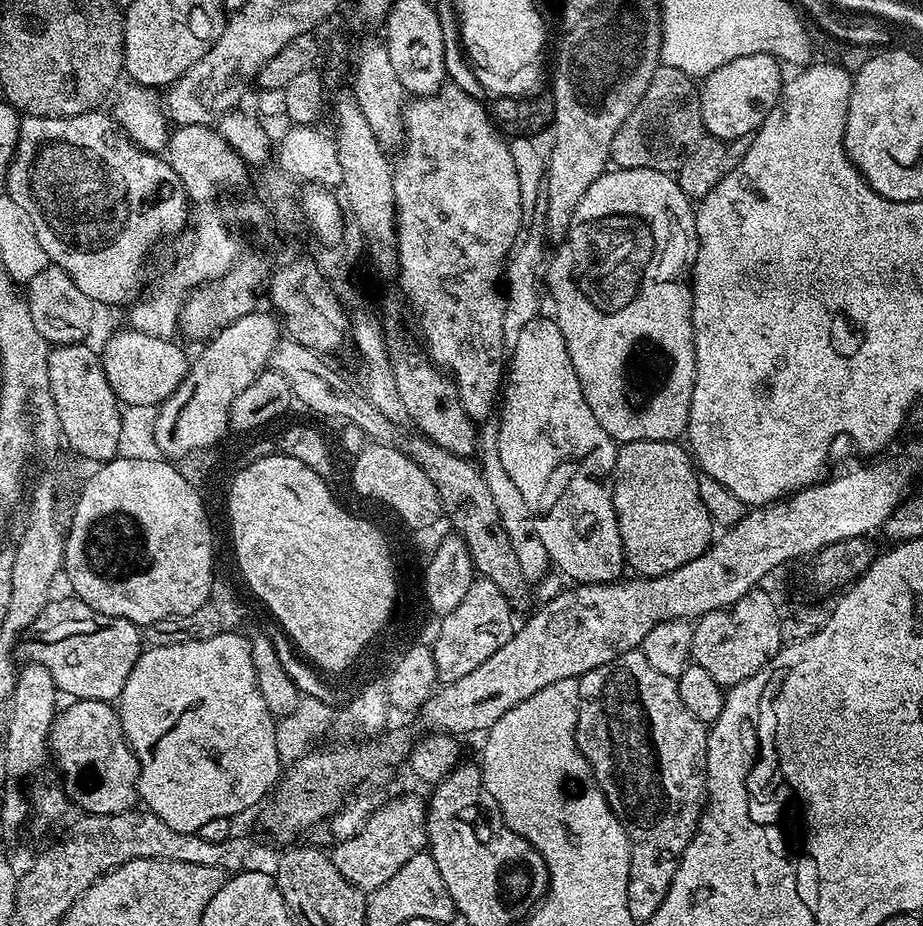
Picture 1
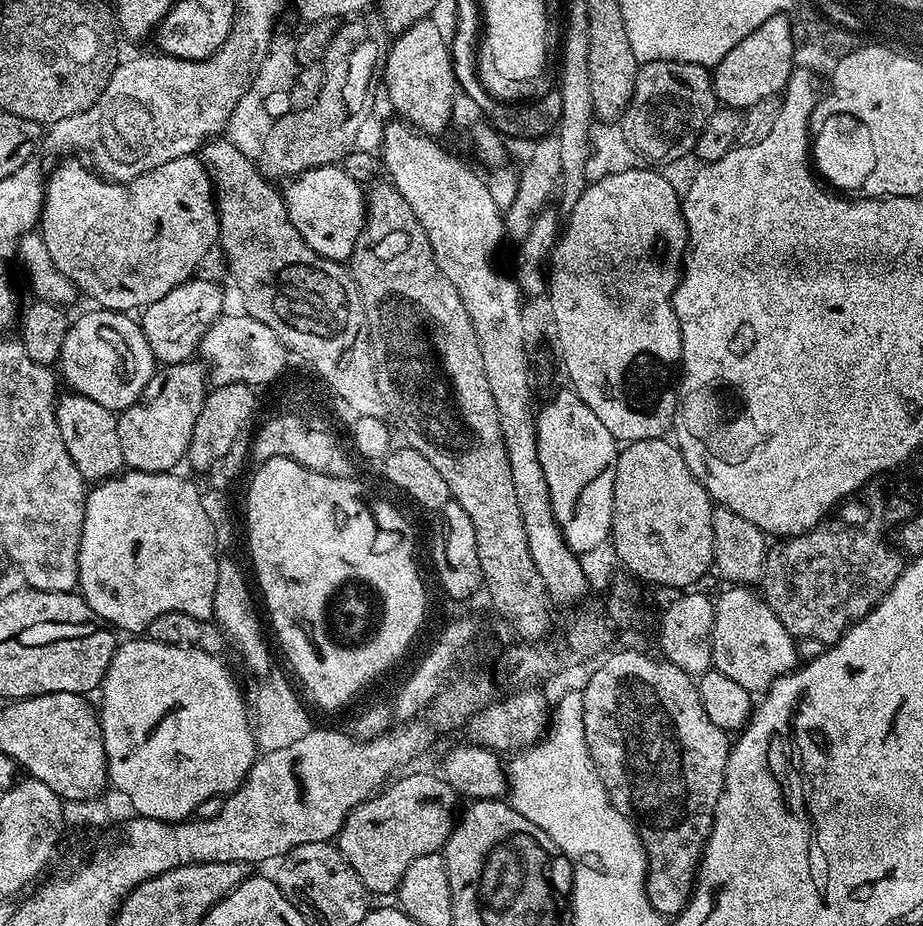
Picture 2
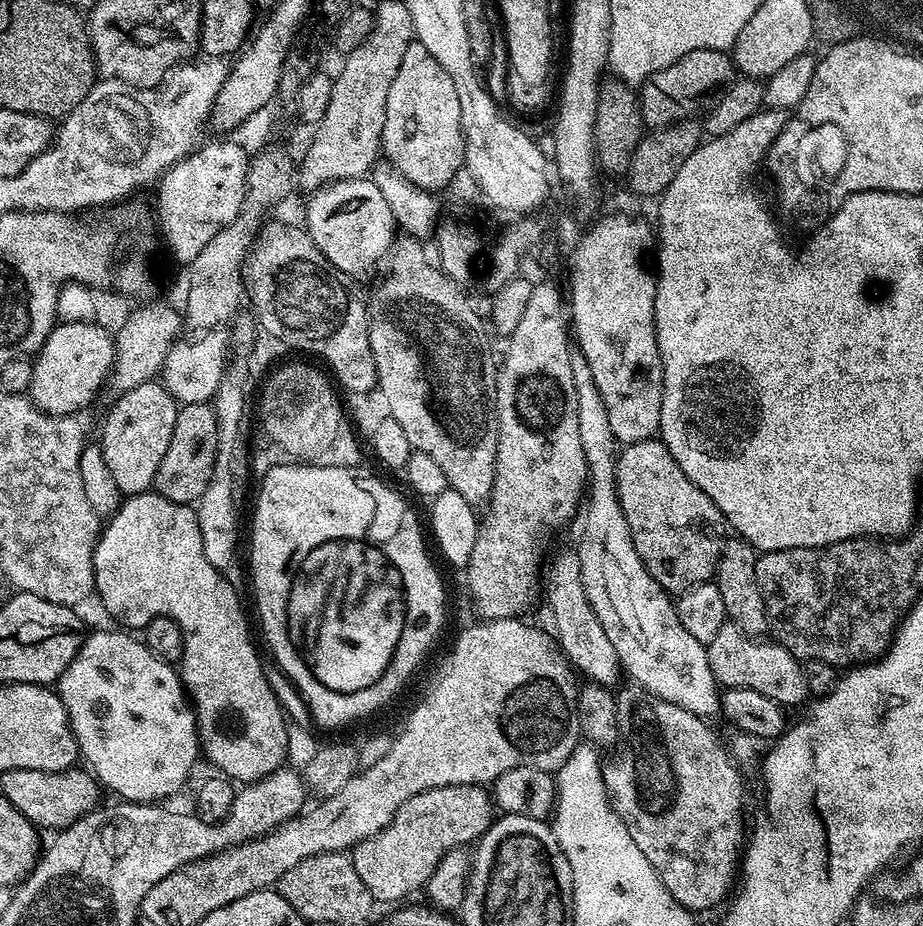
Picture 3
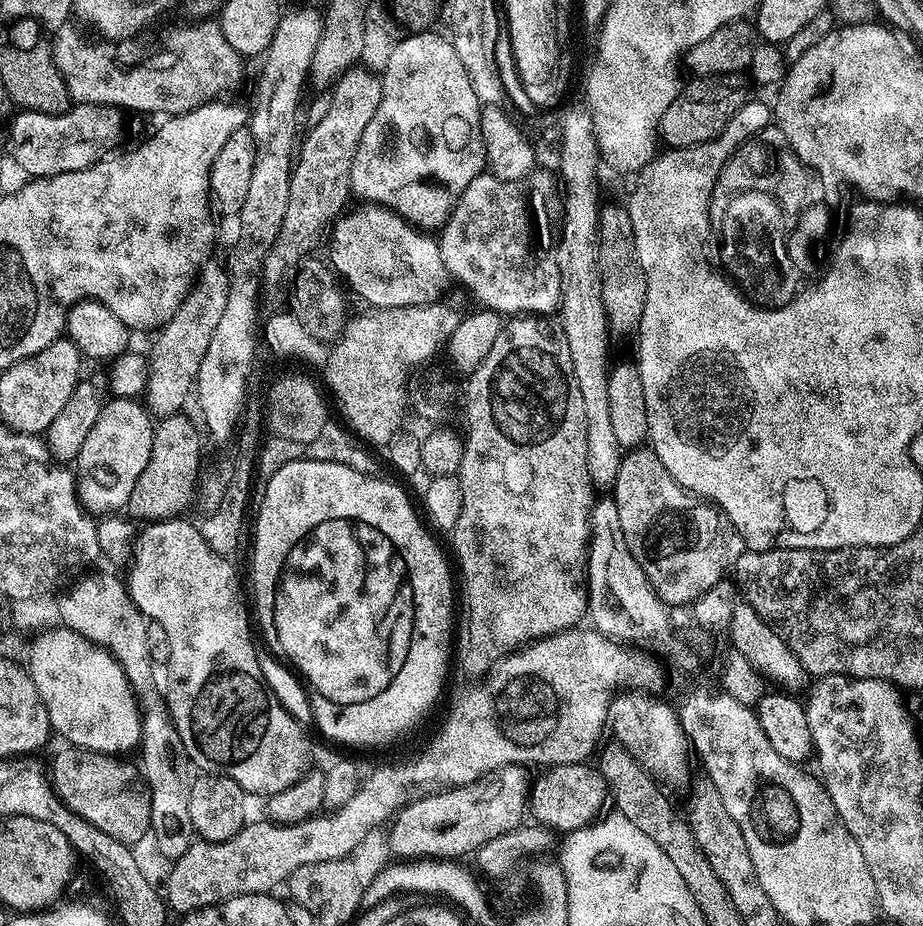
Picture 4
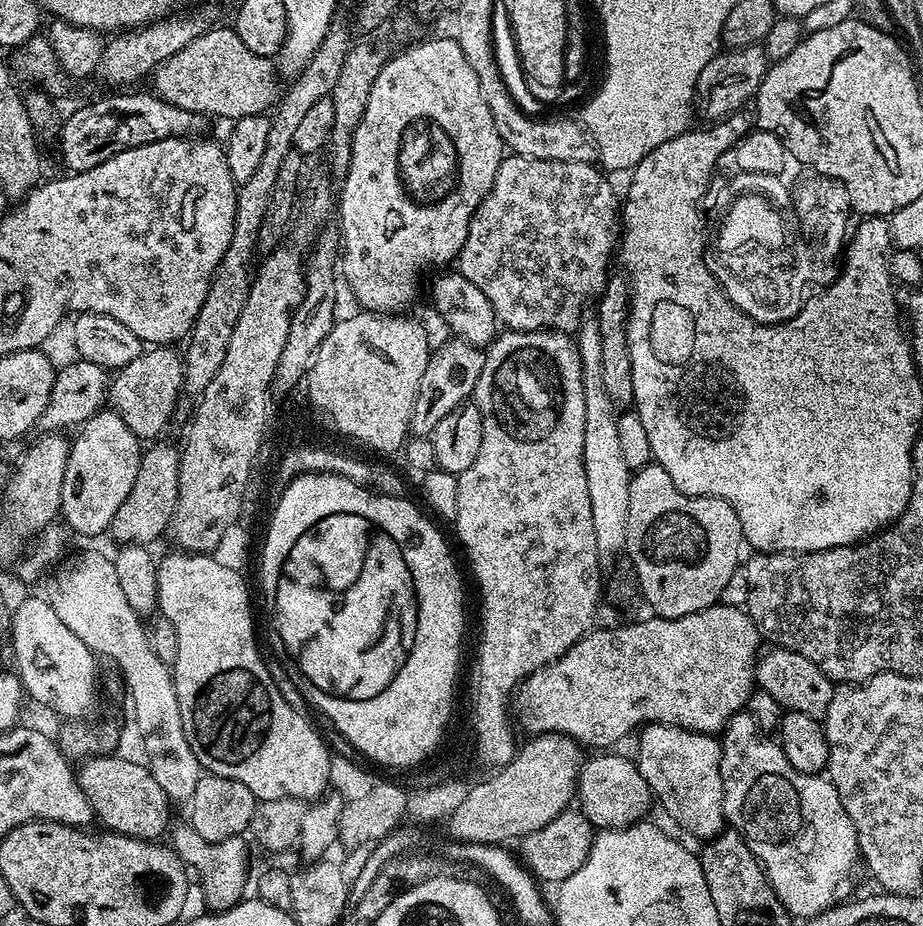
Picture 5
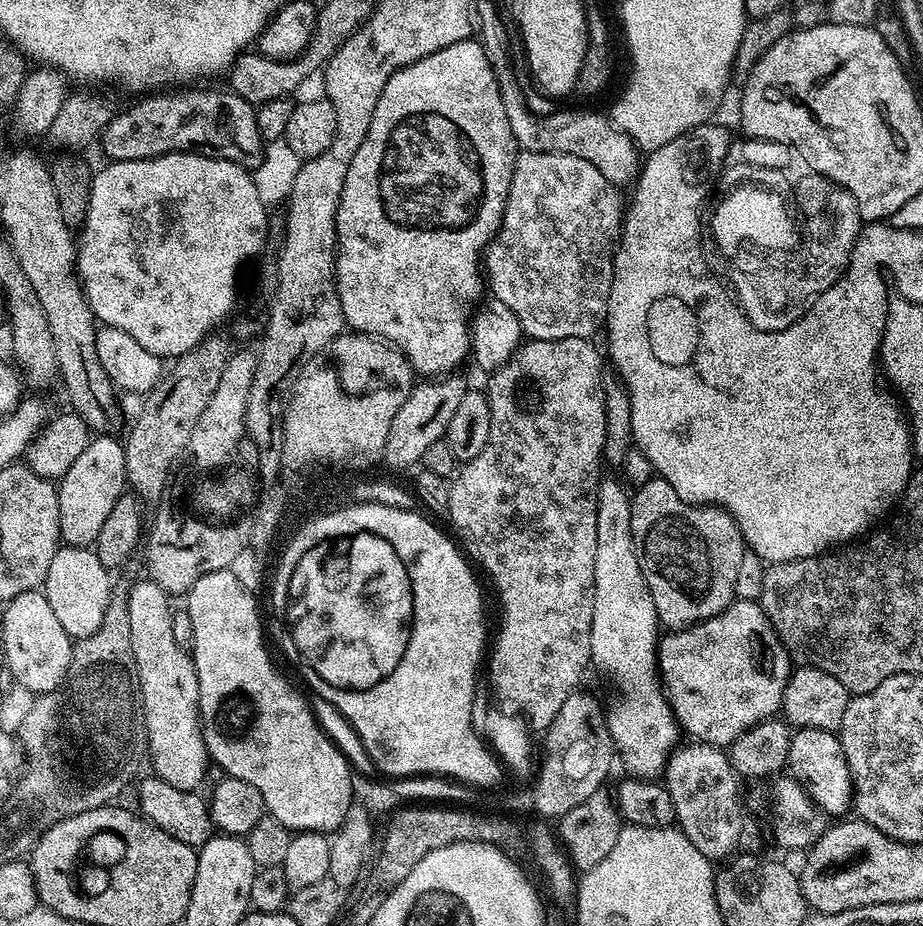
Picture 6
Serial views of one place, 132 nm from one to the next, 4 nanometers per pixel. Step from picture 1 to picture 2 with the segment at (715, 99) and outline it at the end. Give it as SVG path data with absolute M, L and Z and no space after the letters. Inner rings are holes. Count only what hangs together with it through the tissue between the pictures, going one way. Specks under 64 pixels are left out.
M784 14L771 16L715 64L712 85L723 107L747 110L754 102L762 102L762 98L780 96L788 87L794 71L792 59L796 56L796 40L792 37L792 24L786 17Z

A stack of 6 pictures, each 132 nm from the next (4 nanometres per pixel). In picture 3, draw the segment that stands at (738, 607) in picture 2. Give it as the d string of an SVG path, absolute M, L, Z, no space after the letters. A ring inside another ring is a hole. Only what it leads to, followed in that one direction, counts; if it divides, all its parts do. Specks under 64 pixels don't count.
M726 622L722 630L718 630L714 642L710 642L706 647L710 670L717 685L724 688L758 690L758 694L766 694L766 698L778 702L781 706L800 703L803 705L809 699L803 663L796 660L794 654L790 654L790 650L786 650L781 644L768 638L748 636L737 624Z

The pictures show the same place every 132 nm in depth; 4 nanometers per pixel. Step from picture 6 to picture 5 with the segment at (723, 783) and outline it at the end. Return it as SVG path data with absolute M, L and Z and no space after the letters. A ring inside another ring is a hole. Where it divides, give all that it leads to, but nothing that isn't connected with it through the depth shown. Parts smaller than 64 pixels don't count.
M648 724L639 736L640 745L634 753L636 768L646 778L665 814L700 842L713 840L725 831L720 740L715 735L691 732L674 724Z

